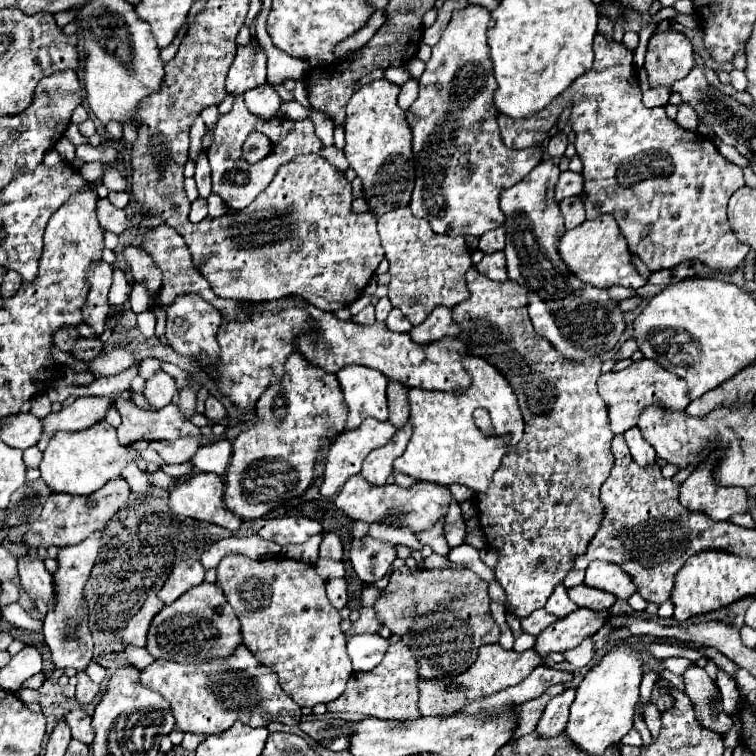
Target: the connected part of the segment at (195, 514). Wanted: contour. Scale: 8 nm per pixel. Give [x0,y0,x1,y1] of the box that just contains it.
[170,473,242,531]

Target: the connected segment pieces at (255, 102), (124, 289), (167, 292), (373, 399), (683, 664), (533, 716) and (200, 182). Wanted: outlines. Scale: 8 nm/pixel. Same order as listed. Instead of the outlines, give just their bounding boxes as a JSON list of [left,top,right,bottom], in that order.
[[244,85,282,121],[108,267,130,305],[142,225,248,319],[336,365,388,429],[662,657,692,675],[512,685,564,739],[196,153,212,197]]

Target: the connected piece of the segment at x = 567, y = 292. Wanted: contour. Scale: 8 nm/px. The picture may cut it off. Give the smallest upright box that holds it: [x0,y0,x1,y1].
[500,161,626,361]

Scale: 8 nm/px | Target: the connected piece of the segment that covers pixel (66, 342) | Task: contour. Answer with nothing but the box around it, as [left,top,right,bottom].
[54,327,80,353]

